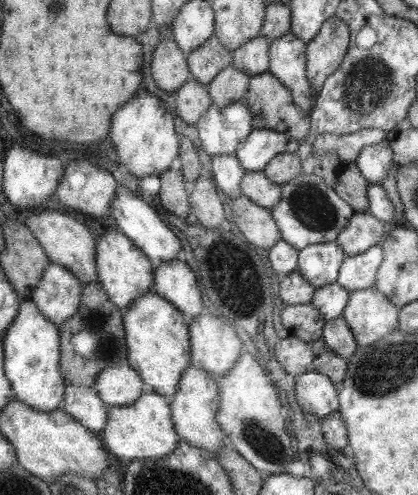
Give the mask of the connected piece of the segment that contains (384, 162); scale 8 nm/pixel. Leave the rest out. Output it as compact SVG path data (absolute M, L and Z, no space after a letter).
M383 139L372 145L361 148L357 159L357 169L369 185L381 184L381 180L393 165L392 147Z

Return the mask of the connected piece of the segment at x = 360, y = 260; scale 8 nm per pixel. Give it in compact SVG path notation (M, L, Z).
M379 244L369 247L360 255L347 256L341 263L336 283L348 293L374 288L376 272L384 260L384 252Z

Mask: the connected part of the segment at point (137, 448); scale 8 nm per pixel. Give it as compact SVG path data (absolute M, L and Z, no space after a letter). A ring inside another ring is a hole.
M146 390L139 400L135 400L128 406L108 407L108 422L99 435L105 448L108 448L110 454L117 460L125 458L128 462L135 459L161 458L172 454L177 448L179 438L173 425L168 399Z

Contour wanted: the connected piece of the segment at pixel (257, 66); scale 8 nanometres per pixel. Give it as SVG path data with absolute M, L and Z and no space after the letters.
M260 36L243 43L231 52L231 66L240 69L249 77L260 75L267 70L267 46L267 39Z

